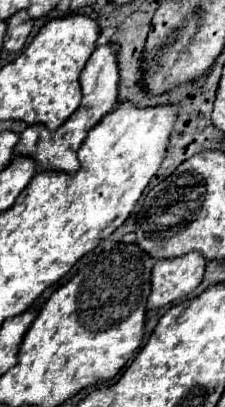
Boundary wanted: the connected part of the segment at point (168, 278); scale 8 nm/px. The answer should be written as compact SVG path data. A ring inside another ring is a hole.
M187 253L179 259L155 261L147 311L161 309L169 303L185 299L191 291L201 285L205 265L207 261L199 253Z

